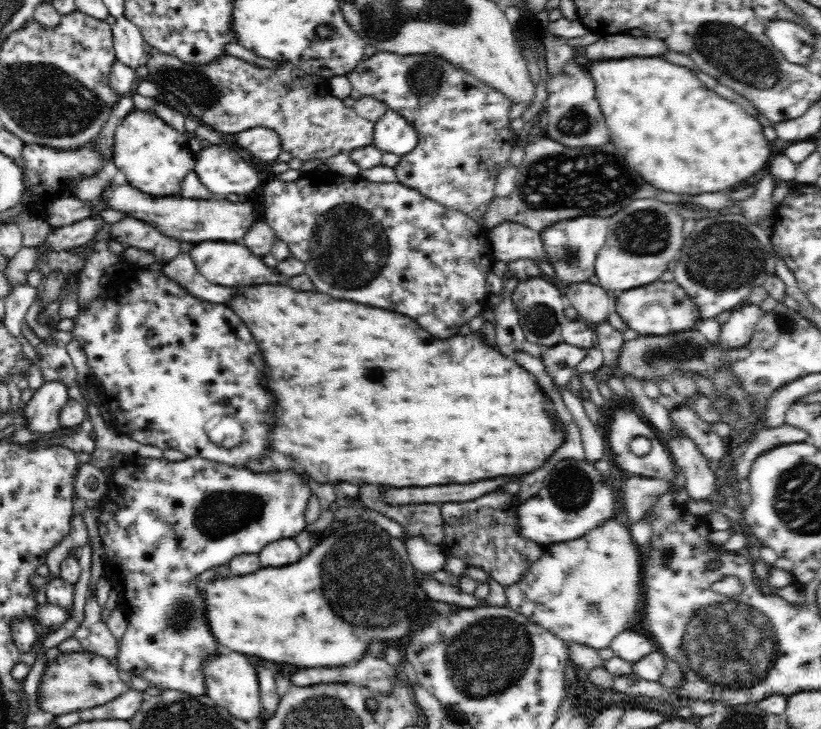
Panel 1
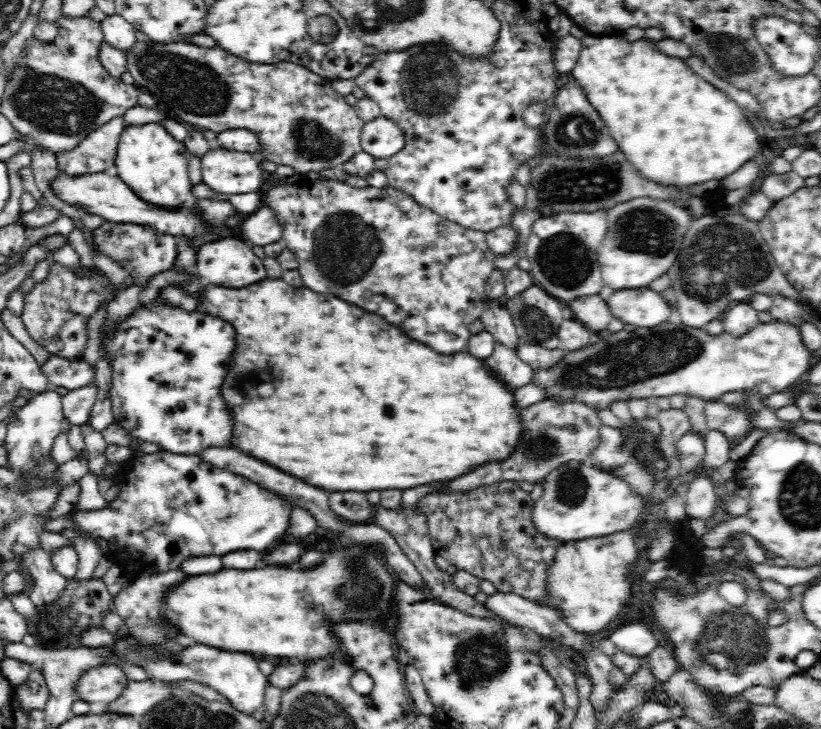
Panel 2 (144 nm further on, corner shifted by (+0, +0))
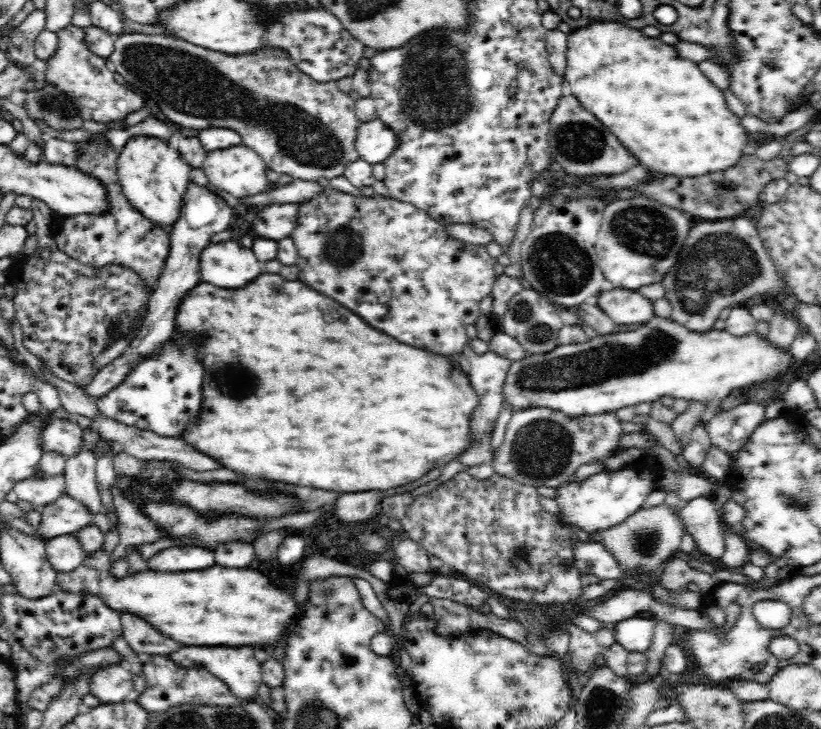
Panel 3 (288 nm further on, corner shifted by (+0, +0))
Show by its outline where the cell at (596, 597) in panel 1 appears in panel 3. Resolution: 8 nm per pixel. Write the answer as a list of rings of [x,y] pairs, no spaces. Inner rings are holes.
[[[582,542],[574,550],[574,566],[580,574],[590,572],[600,580],[622,580],[624,576],[612,554],[596,542]]]

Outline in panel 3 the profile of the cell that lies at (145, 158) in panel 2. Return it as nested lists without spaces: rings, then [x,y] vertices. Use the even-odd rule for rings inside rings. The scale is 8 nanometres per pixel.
[[[134,138],[118,156],[120,186],[130,204],[154,226],[174,226],[182,214],[182,200],[190,184],[190,164],[174,144],[158,138]]]

